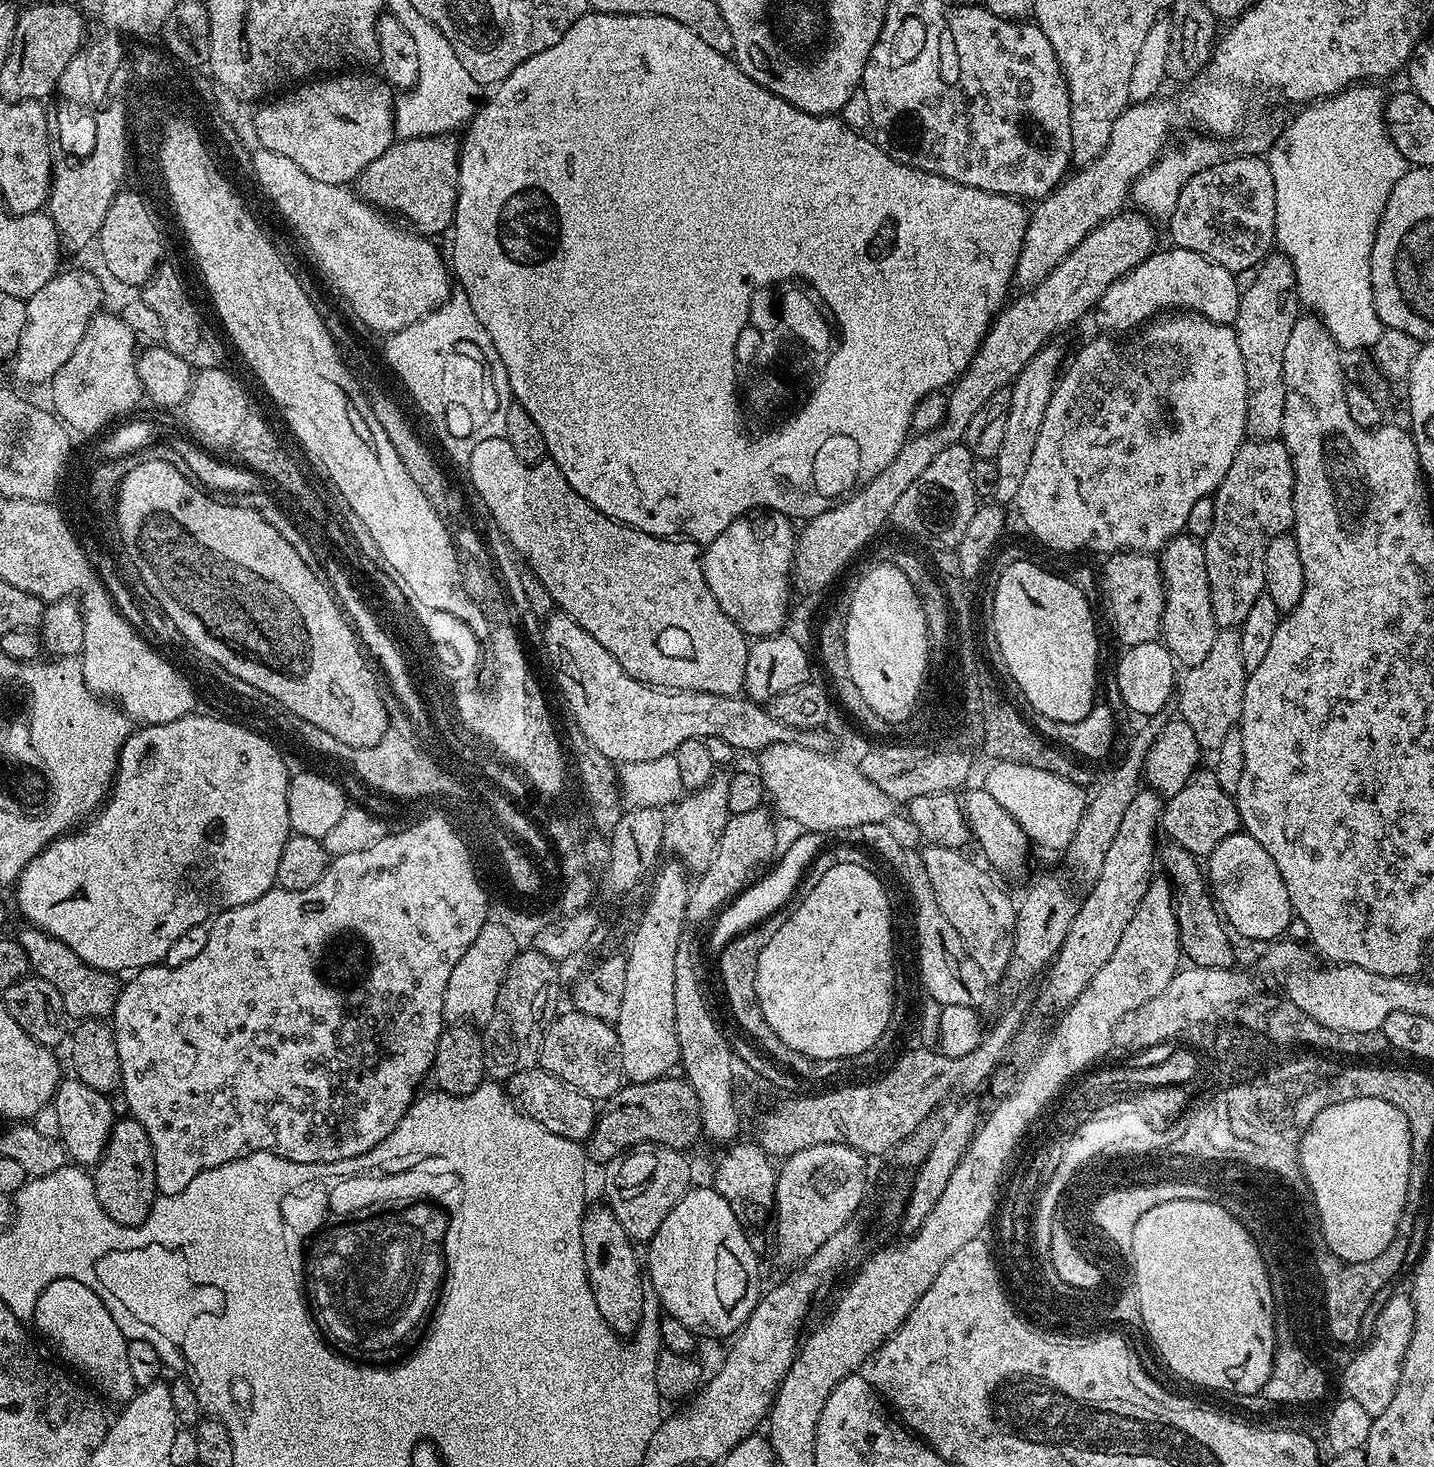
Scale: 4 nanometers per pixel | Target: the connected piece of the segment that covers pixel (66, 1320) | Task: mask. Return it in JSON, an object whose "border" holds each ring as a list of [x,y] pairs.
{"border":[[[74,1278],[50,1282],[36,1300],[35,1324],[37,1333],[49,1336],[57,1350],[96,1383],[95,1391],[105,1401],[113,1400],[116,1406],[123,1406],[136,1395],[138,1389],[126,1363],[129,1337],[122,1334],[118,1322],[110,1318],[110,1310],[102,1306],[102,1298],[98,1298],[90,1286],[82,1286],[82,1282]]]}

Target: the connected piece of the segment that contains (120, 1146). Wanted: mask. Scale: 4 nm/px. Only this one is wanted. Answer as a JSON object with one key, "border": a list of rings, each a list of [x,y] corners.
{"border":[[[125,1118],[113,1123],[112,1136],[108,1140],[104,1156],[95,1165],[91,1178],[98,1202],[111,1220],[127,1228],[133,1228],[135,1224],[144,1221],[150,1214],[158,1193],[154,1150],[150,1146],[150,1134],[146,1134],[142,1122]]]}

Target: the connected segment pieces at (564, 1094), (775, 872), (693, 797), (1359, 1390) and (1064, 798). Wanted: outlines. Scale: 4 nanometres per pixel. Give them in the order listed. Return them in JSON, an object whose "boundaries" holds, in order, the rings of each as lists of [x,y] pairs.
{"boundaries":[[[[539,1066],[527,1068],[511,1076],[506,1082],[506,1091],[509,1100],[524,1115],[541,1124],[546,1130],[550,1130],[550,1134],[558,1134],[567,1140],[584,1142],[594,1130],[598,1115],[597,1101],[582,1094],[582,1090],[574,1090],[574,1086],[562,1082],[562,1078],[554,1078],[554,1074],[545,1072]]],[[[803,831],[800,836],[794,839],[786,852],[775,861],[776,866],[758,882],[753,881],[747,885],[741,893],[735,897],[723,910],[715,917],[711,925],[712,932],[708,938],[708,944],[714,952],[718,952],[725,947],[734,937],[757,927],[760,922],[773,916],[775,912],[781,911],[788,898],[797,888],[803,874],[811,867],[811,863],[816,859],[823,849],[823,835],[819,832]]],[[[713,771],[706,786],[702,786],[696,792],[688,792],[683,798],[677,799],[671,809],[673,812],[667,813],[664,821],[663,847],[667,850],[669,848],[672,851],[669,853],[678,858],[689,873],[699,874],[706,870],[716,849],[718,838],[726,826],[730,815],[728,811],[729,779],[727,771]]],[[[1407,1295],[1392,1296],[1384,1305],[1379,1305],[1380,1313],[1376,1316],[1376,1329],[1372,1332],[1372,1341],[1349,1362],[1344,1368],[1344,1396],[1354,1398],[1354,1402],[1366,1410],[1373,1418],[1382,1414],[1386,1406],[1390,1406],[1390,1398],[1394,1398],[1394,1390],[1398,1386],[1400,1367],[1404,1351],[1408,1348],[1412,1324],[1416,1316],[1412,1312],[1412,1301]]],[[[1000,762],[992,770],[984,774],[991,788],[990,798],[1022,826],[1022,830],[1027,834],[1029,841],[1040,848],[1049,848],[1050,851],[1059,853],[1067,848],[1070,838],[1074,836],[1074,830],[1078,830],[1078,821],[1082,818],[1082,810],[1086,803],[1086,792],[1079,784],[1074,784],[1062,778],[1058,774],[1050,774],[1050,770],[1038,770],[1034,766],[1022,766],[1014,762]]]]}

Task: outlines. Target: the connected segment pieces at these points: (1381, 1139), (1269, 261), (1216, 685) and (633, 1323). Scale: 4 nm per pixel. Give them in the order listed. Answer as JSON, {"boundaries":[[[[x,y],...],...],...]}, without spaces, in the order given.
{"boundaries":[[[[1354,1098],[1350,1102],[1324,1107],[1300,1139],[1300,1171],[1308,1183],[1319,1219],[1318,1232],[1328,1251],[1349,1264],[1370,1262],[1370,1258],[1378,1258],[1378,1254],[1390,1246],[1398,1218],[1402,1218],[1412,1164],[1408,1123],[1402,1110],[1390,1106],[1390,1102],[1378,1098]]],[[[1283,254],[1264,257],[1257,270],[1254,286],[1240,294],[1238,314],[1234,321],[1238,350],[1242,350],[1242,366],[1246,366],[1245,433],[1257,440],[1273,440],[1280,436],[1282,414],[1286,414],[1286,382],[1282,362],[1286,358],[1286,342],[1294,330],[1302,305],[1296,295],[1294,266]]],[[[1235,628],[1219,629],[1214,638],[1214,646],[1210,646],[1204,661],[1187,669],[1179,677],[1178,695],[1174,700],[1174,704],[1180,707],[1179,719],[1184,720],[1190,730],[1194,730],[1194,738],[1198,738],[1201,749],[1216,750],[1222,745],[1227,732],[1237,725],[1247,681],[1248,671],[1242,666],[1239,631]]],[[[589,1207],[582,1222],[582,1250],[584,1265],[588,1271],[588,1285],[598,1302],[598,1310],[608,1326],[621,1337],[628,1338],[640,1327],[644,1316],[644,1293],[646,1280],[642,1275],[642,1260],[636,1257],[637,1245],[632,1237],[622,1230],[622,1222],[612,1209]]]]}

